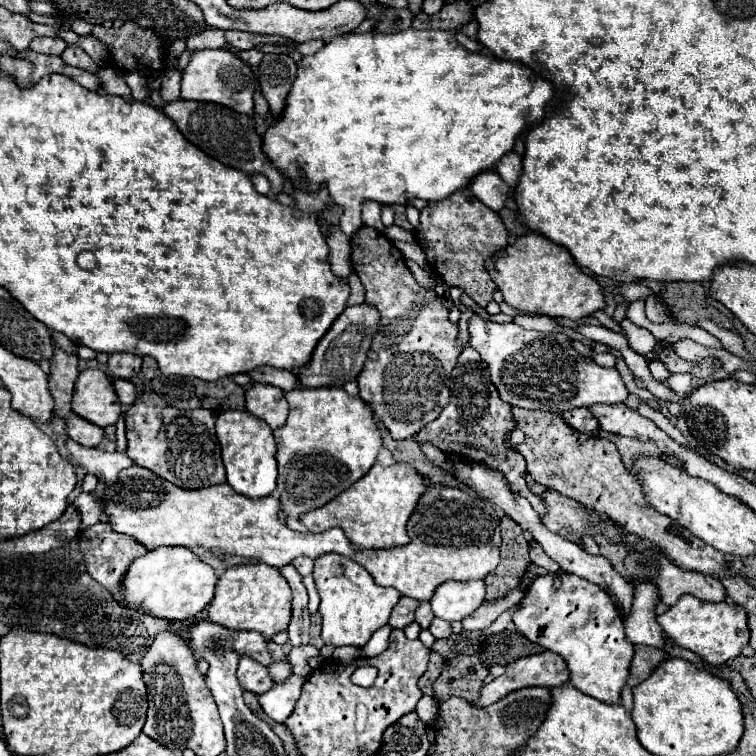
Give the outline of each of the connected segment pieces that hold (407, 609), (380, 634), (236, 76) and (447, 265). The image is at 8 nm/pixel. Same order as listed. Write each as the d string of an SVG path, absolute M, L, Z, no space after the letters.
M400 598L398 604L394 606L392 614L390 614L390 626L392 628L406 628L408 624L414 622L414 610L420 606L420 602L412 600L412 598Z
M384 626L382 630L378 630L378 632L370 638L370 642L362 648L362 656L374 658L374 656L382 654L382 652L388 648L388 636L390 636L390 632L392 632L390 626Z
M198 50L192 54L188 66L182 70L180 80L180 98L216 102L228 106L240 114L254 114L254 72L248 64L236 58L232 52L220 50Z
M462 188L444 200L428 202L420 212L420 226L414 230L414 236L418 246L424 250L430 268L440 274L448 286L464 290L480 308L486 308L496 290L496 284L486 272L486 260L508 246L508 232L494 210L464 192L468 190Z

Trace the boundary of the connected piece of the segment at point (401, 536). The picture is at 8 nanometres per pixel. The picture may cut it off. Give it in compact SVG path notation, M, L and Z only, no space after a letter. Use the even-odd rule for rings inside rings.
M374 464L364 478L352 484L352 488L344 490L340 496L336 496L336 500L324 504L324 508L306 512L300 518L300 522L310 532L322 532L322 530L330 530L332 526L340 526L356 550L404 546L410 542L406 534L406 522L414 512L416 502L424 494L424 490L426 486L422 482L422 476L416 474L412 466L392 464L384 468L380 464Z

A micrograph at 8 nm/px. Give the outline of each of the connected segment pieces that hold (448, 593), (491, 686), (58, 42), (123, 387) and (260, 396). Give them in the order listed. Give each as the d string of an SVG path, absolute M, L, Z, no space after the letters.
M462 580L462 582L444 582L438 586L434 598L430 600L432 610L438 618L448 622L464 620L486 600L484 580Z
M540 652L532 656L524 656L506 666L506 672L482 688L482 694L476 706L488 706L508 696L514 690L530 688L530 686L560 686L568 682L570 670L566 662L554 652Z
M36 38L30 44L30 50L40 52L40 54L62 54L66 48L66 42L62 38Z
M114 378L112 380L114 384L114 390L116 390L116 396L118 396L118 402L124 404L124 406L132 406L132 402L136 400L136 386L130 382L130 380L120 380L120 378Z
M252 384L246 390L246 410L276 430L286 422L288 402L280 388L270 384Z

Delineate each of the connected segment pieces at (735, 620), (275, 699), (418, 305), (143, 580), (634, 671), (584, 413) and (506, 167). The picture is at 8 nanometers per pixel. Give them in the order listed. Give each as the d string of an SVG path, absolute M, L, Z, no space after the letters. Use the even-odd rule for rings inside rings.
M682 596L674 606L670 606L668 612L658 616L658 624L662 626L664 634L672 638L672 642L680 648L692 650L698 654L702 660L708 664L726 664L728 660L736 658L742 650L742 646L748 644L750 630L746 624L748 616L744 608L736 604L726 604L726 602L702 602L694 596Z
M288 676L284 682L276 682L268 692L264 692L258 702L262 706L262 710L268 714L268 718L272 718L274 722L284 722L298 698L300 698L300 690L304 684L304 676Z
M364 226L364 230L358 230L352 236L352 266L366 290L364 304L374 306L380 314L378 330L376 336L372 336L372 348L368 350L368 360L360 376L356 378L360 386L360 396L368 404L372 404L374 414L382 420L382 424L386 426L386 430L392 434L394 440L406 440L416 432L420 432L420 428L424 428L428 422L436 420L436 416L448 404L450 398L448 380L456 366L460 350L464 350L464 346L458 344L458 324L452 324L448 320L448 308L444 308L436 292L432 288L420 286L414 280L402 252L398 250L396 258L396 250L384 234L380 244L378 230Z
M156 548L136 558L124 578L124 602L132 606L142 606L156 618L168 622L194 618L200 614L214 598L218 576L208 564L204 564L188 548Z
M636 646L636 652L634 652L632 664L630 664L630 678L626 684L636 686L636 684L640 684L640 680L646 680L664 658L666 658L666 654L654 646Z
M574 408L562 414L562 418L566 420L568 426L572 426L574 430L586 434L586 436L598 436L598 420L592 416L592 412L588 408Z
M512 150L508 154L504 154L500 158L500 164L496 164L496 172L500 174L500 178L508 184L508 186L516 186L518 178L520 178L520 166L522 166L522 158Z

